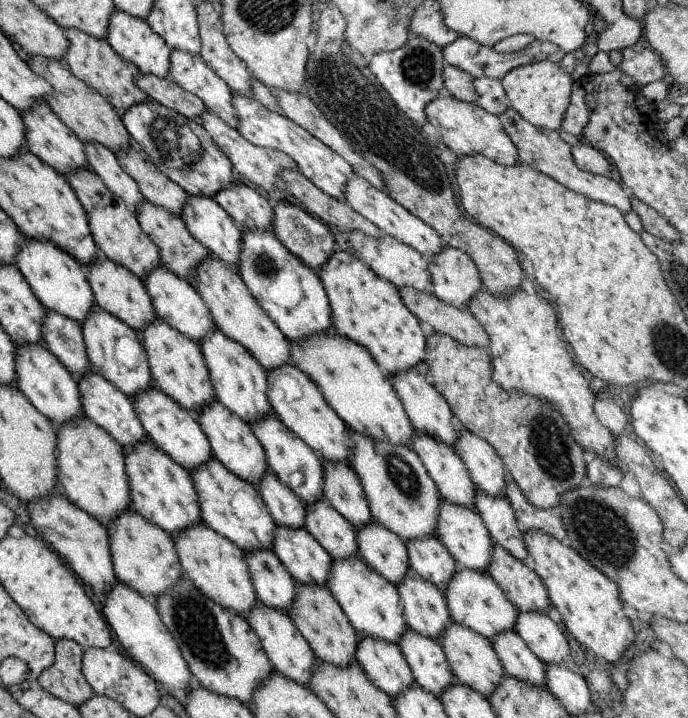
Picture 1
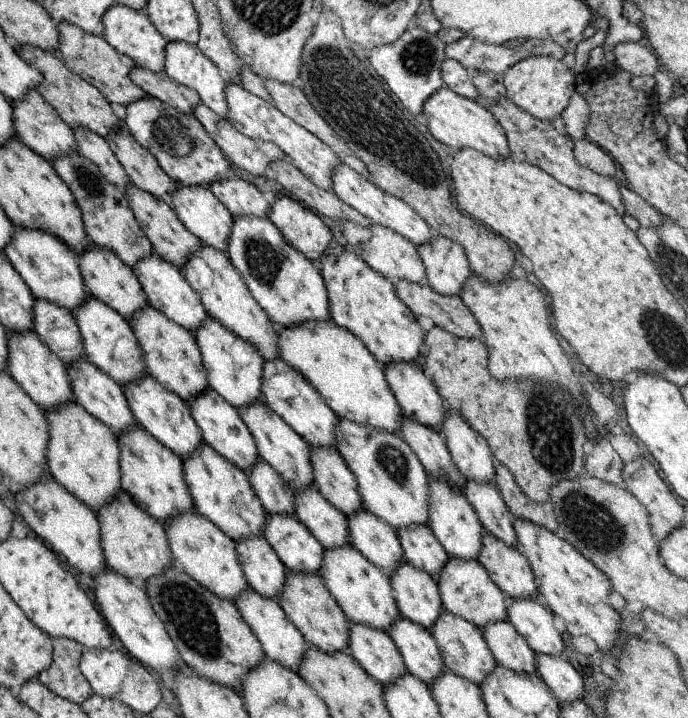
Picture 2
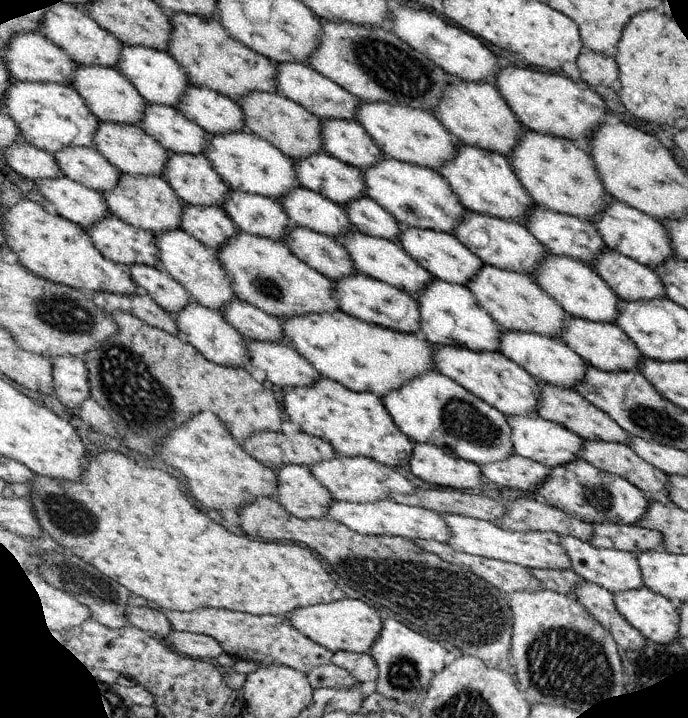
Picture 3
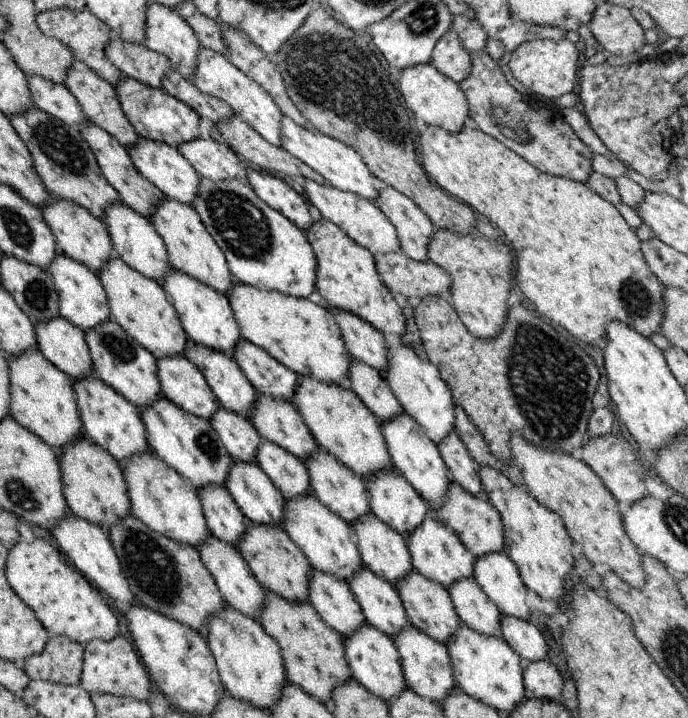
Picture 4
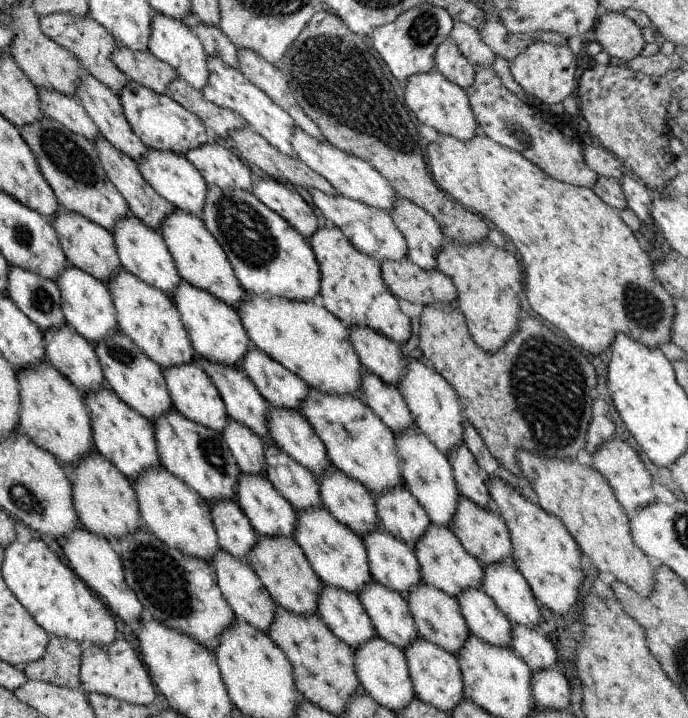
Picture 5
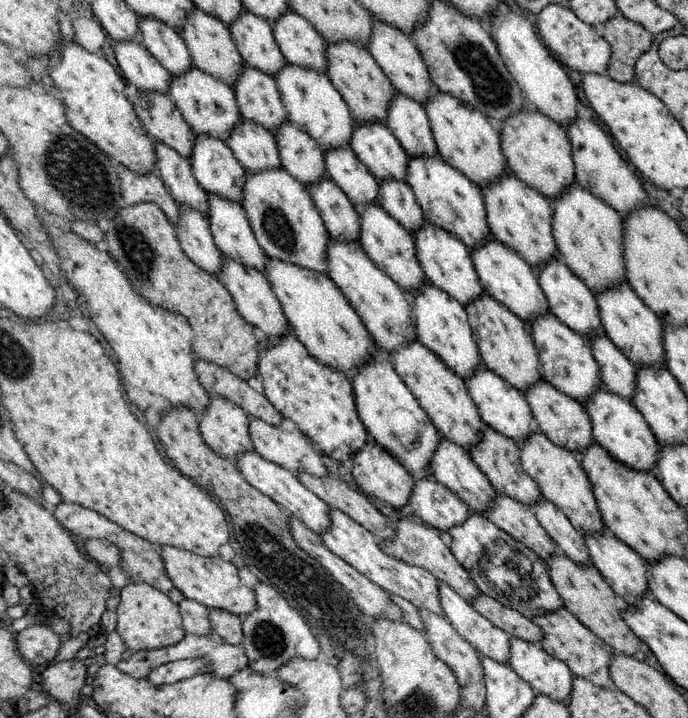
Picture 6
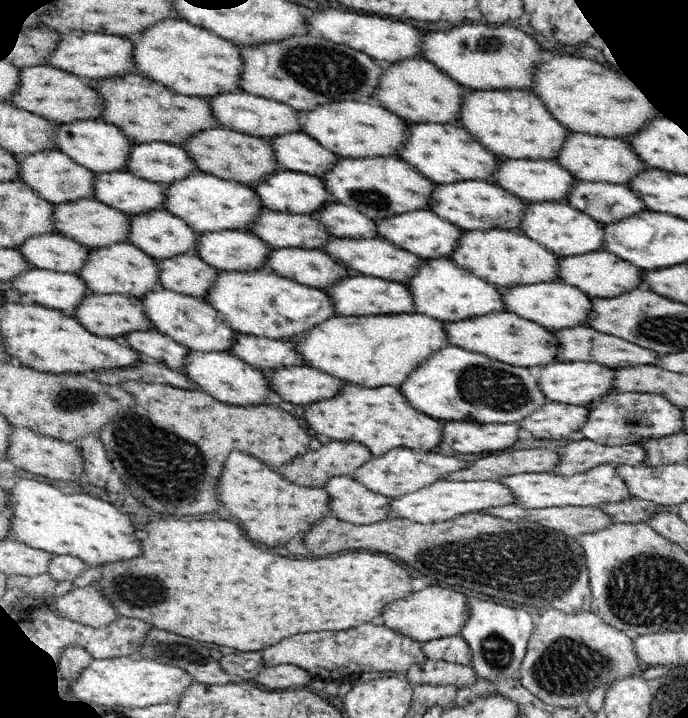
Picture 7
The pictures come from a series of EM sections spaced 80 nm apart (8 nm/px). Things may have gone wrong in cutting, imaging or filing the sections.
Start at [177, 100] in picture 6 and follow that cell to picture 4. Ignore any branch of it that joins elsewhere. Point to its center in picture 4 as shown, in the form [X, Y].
[436, 553]

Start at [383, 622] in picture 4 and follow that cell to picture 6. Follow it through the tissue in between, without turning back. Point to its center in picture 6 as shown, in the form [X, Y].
[254, 36]

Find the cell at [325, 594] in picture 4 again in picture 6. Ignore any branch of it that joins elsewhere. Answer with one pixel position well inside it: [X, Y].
[303, 45]

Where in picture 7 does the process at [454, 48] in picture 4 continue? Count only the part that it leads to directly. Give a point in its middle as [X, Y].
[455, 649]

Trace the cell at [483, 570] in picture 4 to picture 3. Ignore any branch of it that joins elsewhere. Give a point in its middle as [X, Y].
[82, 204]

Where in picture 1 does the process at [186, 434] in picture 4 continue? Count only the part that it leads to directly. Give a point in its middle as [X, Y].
[228, 505]

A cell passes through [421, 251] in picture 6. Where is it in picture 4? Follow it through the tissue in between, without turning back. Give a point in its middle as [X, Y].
[183, 384]

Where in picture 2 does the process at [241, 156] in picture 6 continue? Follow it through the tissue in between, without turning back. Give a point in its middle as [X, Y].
[420, 548]

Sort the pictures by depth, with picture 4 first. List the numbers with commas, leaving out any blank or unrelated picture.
4, 5, 7, 3, 2, 1, 6

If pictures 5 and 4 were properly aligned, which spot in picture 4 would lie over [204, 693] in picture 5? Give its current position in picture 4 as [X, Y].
[204, 693]

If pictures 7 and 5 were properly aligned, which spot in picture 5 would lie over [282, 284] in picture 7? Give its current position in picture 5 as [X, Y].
[342, 456]

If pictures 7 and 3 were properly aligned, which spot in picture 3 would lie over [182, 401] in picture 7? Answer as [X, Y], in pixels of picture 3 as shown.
[177, 352]

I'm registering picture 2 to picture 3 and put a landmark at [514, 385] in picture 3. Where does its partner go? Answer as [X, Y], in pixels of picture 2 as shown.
[199, 266]

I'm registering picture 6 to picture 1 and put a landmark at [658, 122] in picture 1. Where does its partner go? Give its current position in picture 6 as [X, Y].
[27, 592]

